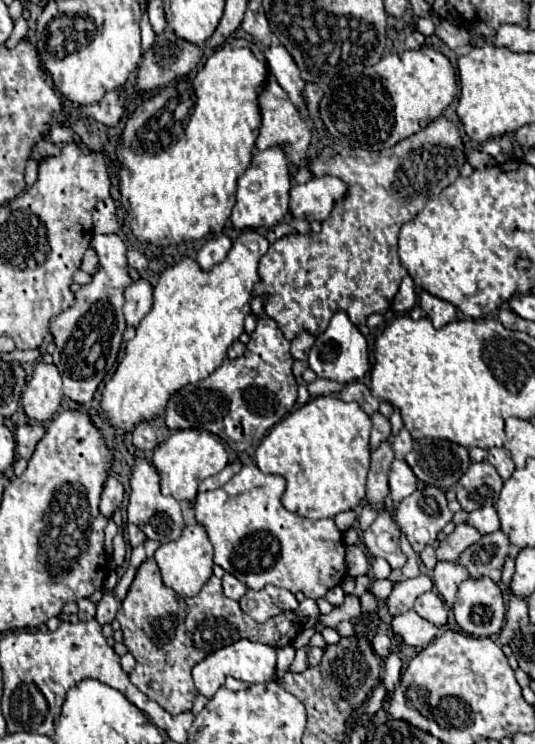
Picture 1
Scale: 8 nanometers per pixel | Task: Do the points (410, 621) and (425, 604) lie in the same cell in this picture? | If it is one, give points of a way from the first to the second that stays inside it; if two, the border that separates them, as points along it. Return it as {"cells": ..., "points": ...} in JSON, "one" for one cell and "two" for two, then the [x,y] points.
{"cells":"two","points":[[413,609],[421,618],[425,618],[425,620],[429,620],[429,622],[439,627]]}

